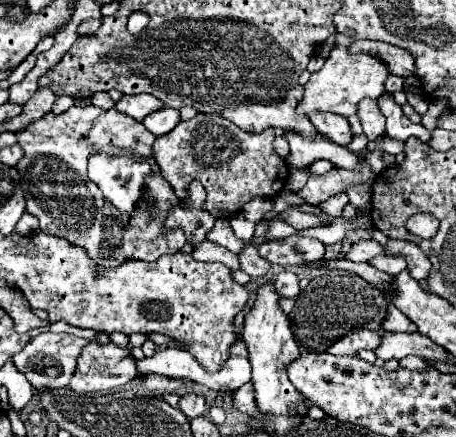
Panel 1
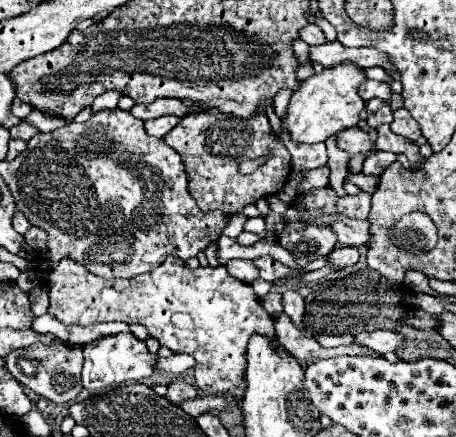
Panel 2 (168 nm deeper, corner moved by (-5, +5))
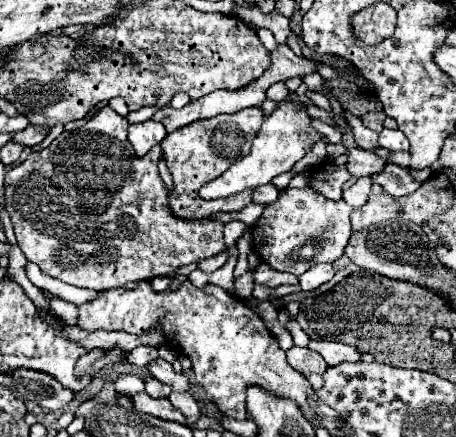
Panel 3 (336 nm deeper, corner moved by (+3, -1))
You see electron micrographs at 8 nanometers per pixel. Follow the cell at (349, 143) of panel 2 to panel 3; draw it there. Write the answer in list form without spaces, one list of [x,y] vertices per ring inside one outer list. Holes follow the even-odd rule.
[[[354,148],[354,150],[348,150],[348,172],[356,178],[362,178],[362,176],[374,176],[374,174],[380,174],[384,170],[388,162],[380,156],[376,156],[374,152],[370,150],[362,150],[362,148]]]

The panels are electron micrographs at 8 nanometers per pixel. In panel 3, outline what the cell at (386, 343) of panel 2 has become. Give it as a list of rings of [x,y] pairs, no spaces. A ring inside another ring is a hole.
[[[312,340],[306,348],[318,352],[328,366],[336,366],[340,362],[356,362],[360,360],[360,352],[348,344],[338,344],[338,342],[324,342],[324,340]]]

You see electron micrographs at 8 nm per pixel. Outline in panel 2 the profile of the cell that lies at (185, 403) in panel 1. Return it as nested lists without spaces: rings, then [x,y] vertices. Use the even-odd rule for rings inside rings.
[[[178,380],[174,384],[170,384],[168,388],[168,400],[174,402],[174,404],[180,404],[180,402],[186,402],[186,400],[192,400],[198,396],[198,388],[194,388],[192,384],[184,382],[184,380]]]

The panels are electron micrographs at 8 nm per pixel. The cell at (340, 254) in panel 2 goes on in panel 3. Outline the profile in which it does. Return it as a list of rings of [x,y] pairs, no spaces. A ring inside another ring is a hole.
[[[314,264],[310,270],[306,270],[298,280],[300,280],[300,290],[302,292],[312,292],[326,284],[334,276],[334,266],[332,264]]]

